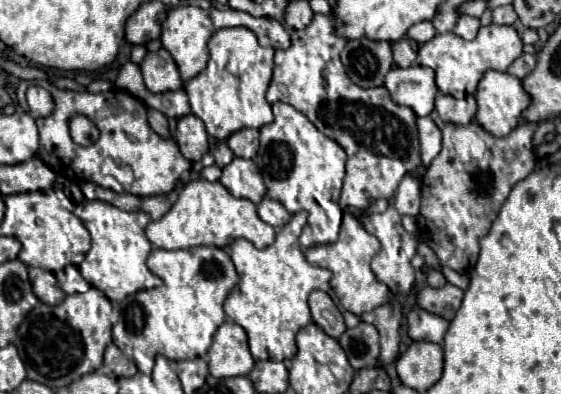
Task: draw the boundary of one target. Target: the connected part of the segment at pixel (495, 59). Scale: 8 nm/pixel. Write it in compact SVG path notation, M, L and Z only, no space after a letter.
M491 23L487 27L481 27L473 41L465 41L455 33L435 35L431 41L427 41L419 47L416 62L423 67L431 67L435 71L437 87L443 93L463 99L463 97L475 93L477 83L487 69L507 71L507 67L523 53L523 41L517 35L517 31L511 27L509 29L501 29L501 27L509 27L509 25Z

